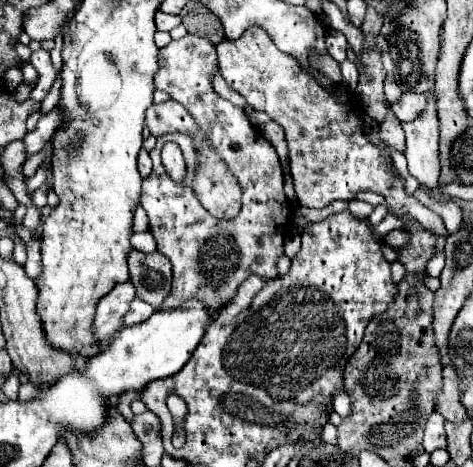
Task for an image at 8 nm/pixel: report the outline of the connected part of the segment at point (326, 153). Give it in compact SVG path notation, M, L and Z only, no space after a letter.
M261 26L247 28L243 32L243 36L237 38L237 40L223 40L221 44L217 44L217 54L219 54L219 70L221 70L223 80L235 92L245 96L247 104L253 110L267 112L273 122L283 126L285 140L287 140L287 146L289 146L289 166L291 166L291 176L293 176L293 182L295 182L295 194L297 194L297 202L301 206L305 206L305 208L325 208L333 200L351 200L351 198L355 198L357 192L371 190L371 192L377 192L377 194L387 198L389 212L395 212L397 216L411 214L427 230L433 230L439 236L447 236L443 220L435 212L431 212L427 206L419 204L413 196L405 194L403 178L393 178L391 176L391 172L387 170L387 164L385 164L389 160L387 152L373 146L365 138L365 134L363 134L364 112L362 112L361 120L358 101L352 106L348 102L337 102L333 94L329 94L317 82L313 82L313 78L309 78L309 74L301 72L301 68L297 66L297 62L293 62L293 58L289 58L287 54L281 54L277 50L277 46L273 44L271 36Z

